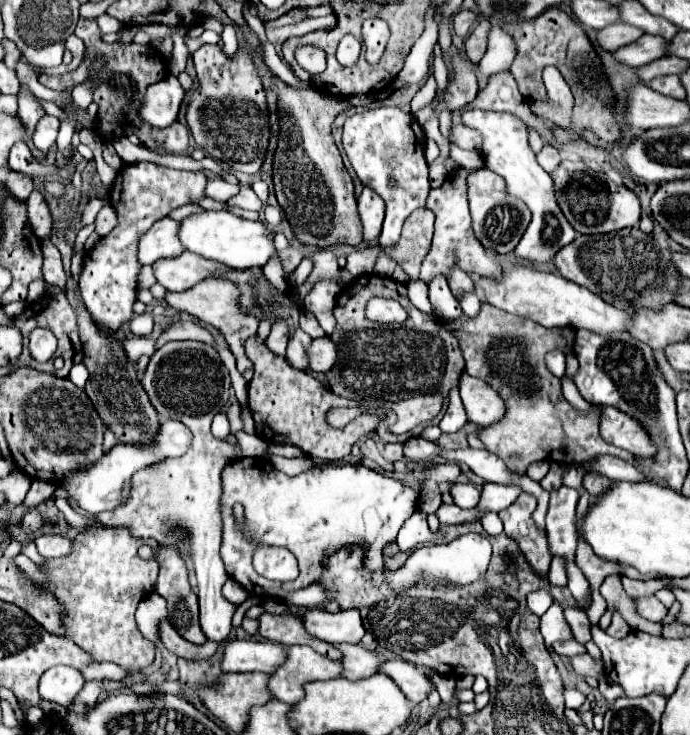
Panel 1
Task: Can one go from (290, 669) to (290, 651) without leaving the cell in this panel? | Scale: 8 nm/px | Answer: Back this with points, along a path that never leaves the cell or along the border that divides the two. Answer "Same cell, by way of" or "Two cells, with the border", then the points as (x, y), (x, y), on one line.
Same cell, by way of (294, 660)

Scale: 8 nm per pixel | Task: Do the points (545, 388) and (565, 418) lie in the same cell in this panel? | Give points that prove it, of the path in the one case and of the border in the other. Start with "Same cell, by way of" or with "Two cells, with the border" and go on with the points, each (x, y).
Same cell, by way of (547, 408)

